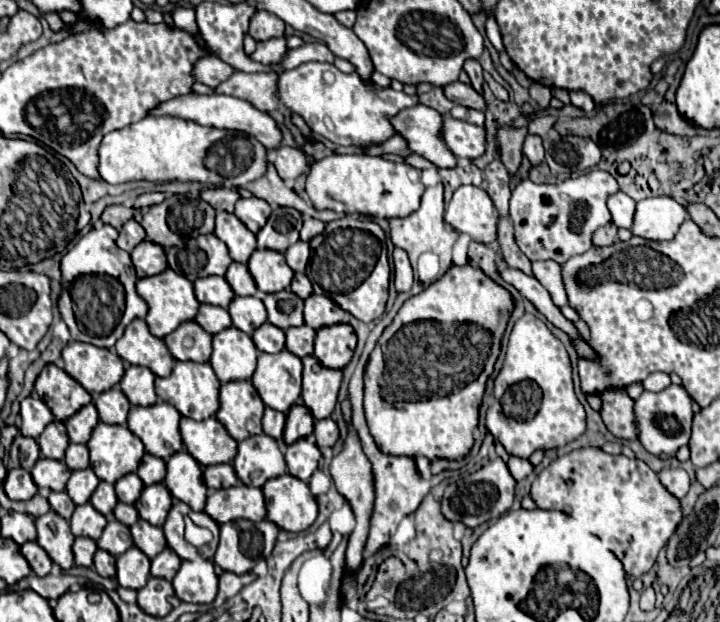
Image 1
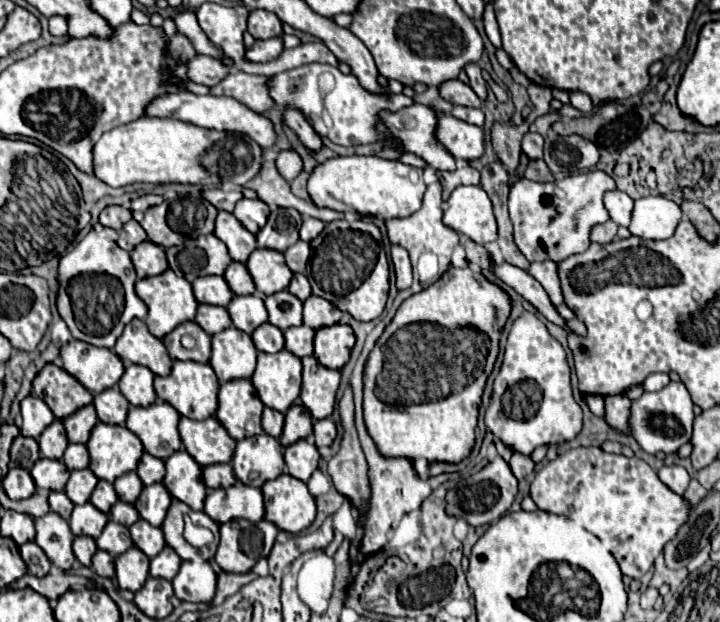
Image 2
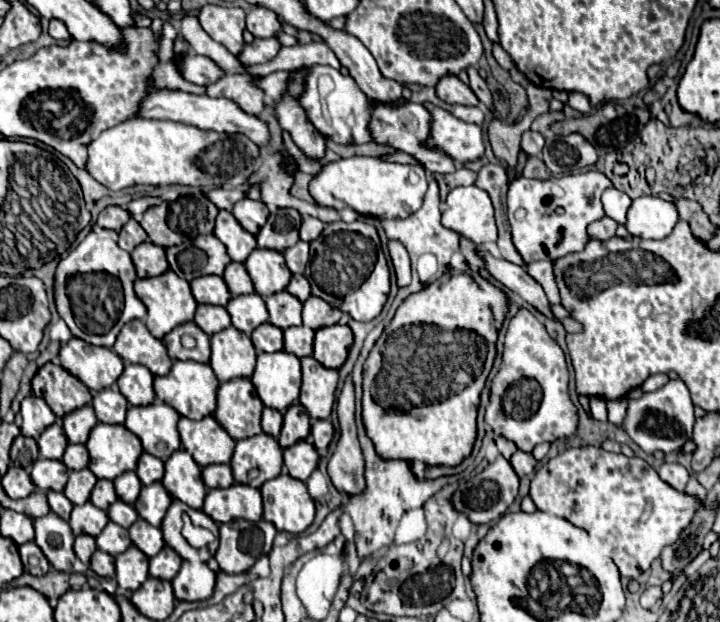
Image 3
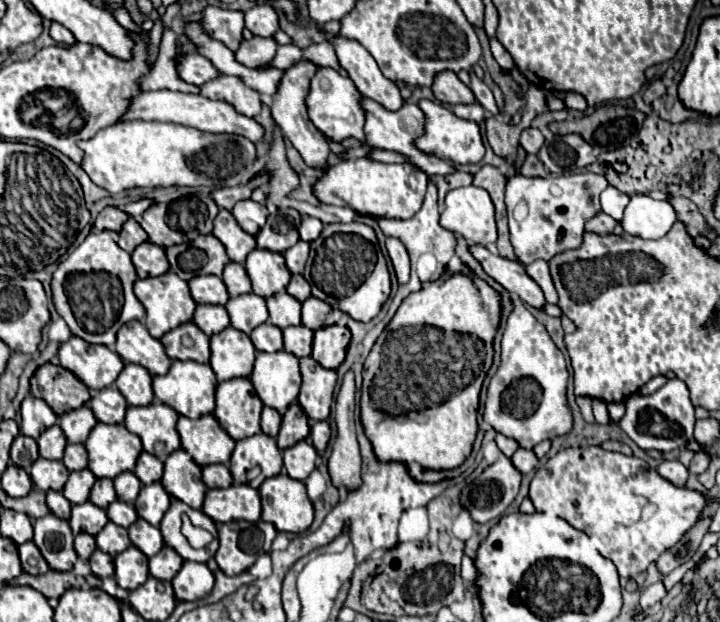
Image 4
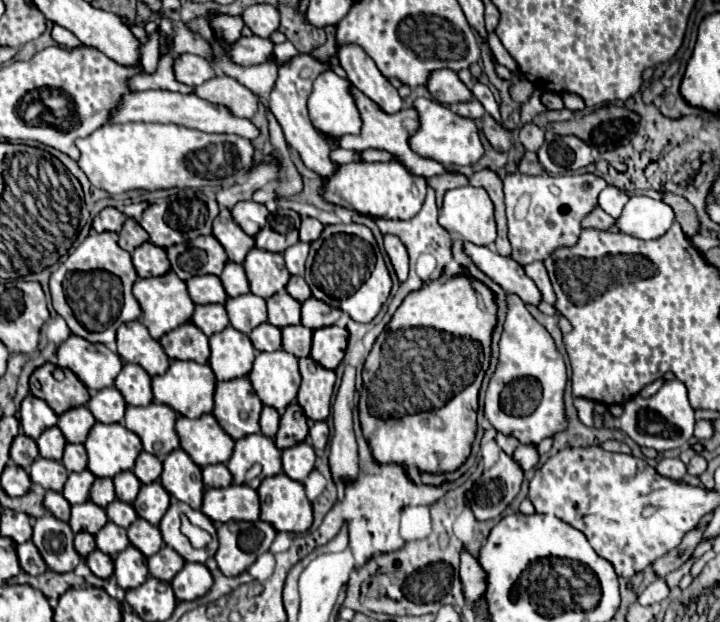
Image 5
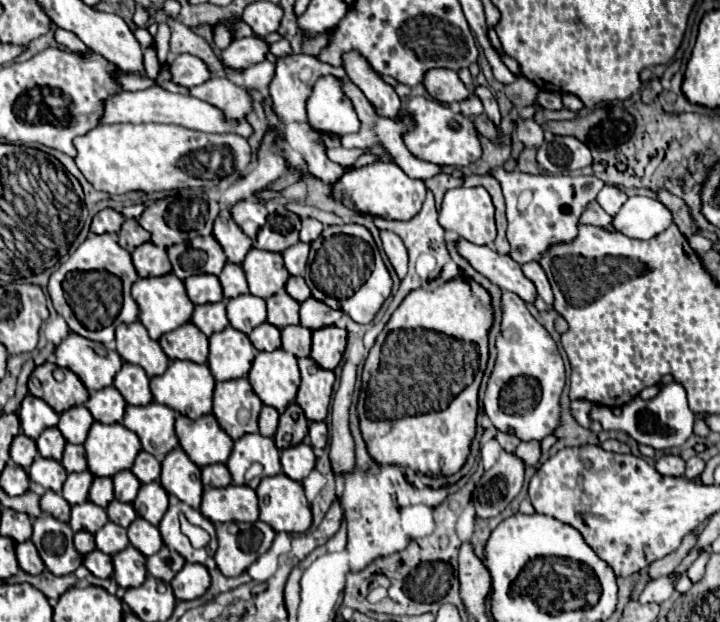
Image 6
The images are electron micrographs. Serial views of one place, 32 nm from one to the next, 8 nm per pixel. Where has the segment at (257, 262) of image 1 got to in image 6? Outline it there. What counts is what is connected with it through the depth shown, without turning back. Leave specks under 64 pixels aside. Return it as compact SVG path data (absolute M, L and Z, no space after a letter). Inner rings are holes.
M252 248L244 262L242 268L248 278L250 292L260 298L270 298L278 290L282 290L290 278L282 254L276 252L264 252L258 248Z

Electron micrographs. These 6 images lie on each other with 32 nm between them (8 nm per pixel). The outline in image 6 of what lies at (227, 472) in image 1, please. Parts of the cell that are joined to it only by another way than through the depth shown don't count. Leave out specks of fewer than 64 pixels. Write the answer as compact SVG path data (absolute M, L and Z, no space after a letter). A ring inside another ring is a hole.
M210 464L202 468L202 482L206 488L224 488L232 484L232 476L226 464Z

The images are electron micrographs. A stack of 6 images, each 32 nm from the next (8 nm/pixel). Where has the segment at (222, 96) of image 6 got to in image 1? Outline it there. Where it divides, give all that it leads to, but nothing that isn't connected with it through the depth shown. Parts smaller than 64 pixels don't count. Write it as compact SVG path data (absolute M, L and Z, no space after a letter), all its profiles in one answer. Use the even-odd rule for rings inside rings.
M234 72L226 82L216 88L216 94L230 94L242 100L248 100L252 106L264 112L272 112L280 108L280 100L276 100L276 76L278 72Z

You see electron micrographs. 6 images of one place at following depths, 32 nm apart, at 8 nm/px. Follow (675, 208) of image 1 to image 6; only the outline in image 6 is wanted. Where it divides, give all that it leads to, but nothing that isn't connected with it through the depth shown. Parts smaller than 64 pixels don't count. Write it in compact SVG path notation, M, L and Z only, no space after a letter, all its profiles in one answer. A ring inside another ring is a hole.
M632 196L614 216L612 226L630 238L650 240L672 224L672 212L654 198Z

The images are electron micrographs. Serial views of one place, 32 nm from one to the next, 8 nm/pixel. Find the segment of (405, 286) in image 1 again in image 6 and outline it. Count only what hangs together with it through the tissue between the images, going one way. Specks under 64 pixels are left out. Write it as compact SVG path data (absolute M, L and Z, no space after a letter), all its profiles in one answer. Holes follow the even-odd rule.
M382 232L380 236L382 236L382 246L384 246L386 256L390 258L398 278L404 280L406 272L408 272L408 252L406 252L404 242L396 234L392 234L392 232Z

